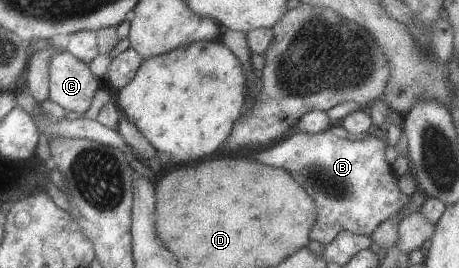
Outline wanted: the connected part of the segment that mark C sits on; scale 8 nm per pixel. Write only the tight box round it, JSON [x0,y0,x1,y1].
[50,51,99,115]

